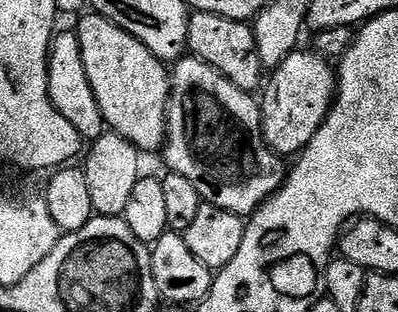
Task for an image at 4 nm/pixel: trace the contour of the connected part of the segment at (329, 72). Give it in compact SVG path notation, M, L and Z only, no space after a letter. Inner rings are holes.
M302 52L290 53L273 69L260 97L262 134L266 145L283 159L290 159L301 153L312 135L320 131L330 106L334 103L336 92L335 66L319 53Z

